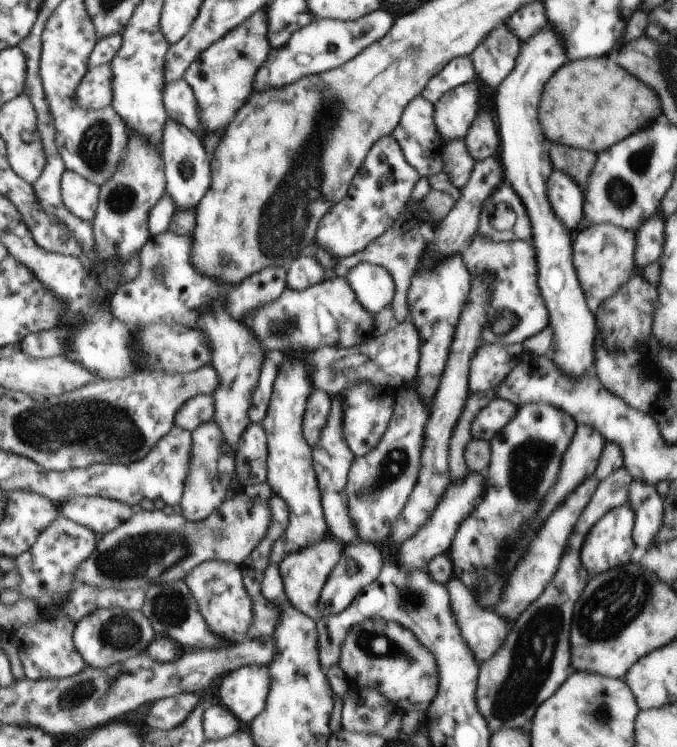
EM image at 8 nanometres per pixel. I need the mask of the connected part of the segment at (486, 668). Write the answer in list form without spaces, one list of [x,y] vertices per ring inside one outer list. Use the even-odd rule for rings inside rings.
[[[622,468],[622,472],[609,474],[599,482],[588,506],[582,511],[574,528],[569,532],[566,548],[562,554],[560,568],[544,594],[520,614],[510,634],[498,652],[480,664],[476,706],[486,708],[482,716],[488,720],[490,730],[506,728],[524,729],[530,724],[537,707],[548,700],[570,675],[571,652],[569,645],[572,608],[586,588],[588,571],[580,562],[580,551],[591,528],[608,512],[628,504],[628,491],[633,478]]]

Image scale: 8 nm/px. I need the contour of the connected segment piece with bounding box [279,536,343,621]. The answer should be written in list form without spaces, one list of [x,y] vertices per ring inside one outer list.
[[[329,536],[318,544],[288,553],[280,563],[279,569],[283,576],[285,591],[292,606],[315,621],[323,618],[323,610],[319,607],[320,595],[332,570],[339,563],[342,551],[342,544]]]

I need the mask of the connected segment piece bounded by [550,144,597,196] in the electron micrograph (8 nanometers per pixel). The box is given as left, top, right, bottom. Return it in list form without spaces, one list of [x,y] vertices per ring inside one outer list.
[[[552,144],[550,156],[553,170],[565,172],[568,176],[571,176],[584,196],[587,191],[587,180],[594,168],[597,153]]]

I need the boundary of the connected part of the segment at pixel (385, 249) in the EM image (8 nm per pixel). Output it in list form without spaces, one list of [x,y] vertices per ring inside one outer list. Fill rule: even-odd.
[[[401,214],[390,228],[387,228],[378,238],[369,242],[360,252],[340,258],[334,270],[334,276],[345,277],[357,264],[372,263],[383,266],[392,275],[395,284],[395,295],[393,298],[394,324],[405,320],[411,320],[411,310],[408,306],[407,294],[411,285],[411,276],[419,266],[420,257],[423,255],[427,243],[432,238],[432,226],[423,222],[420,223],[414,216]]]

